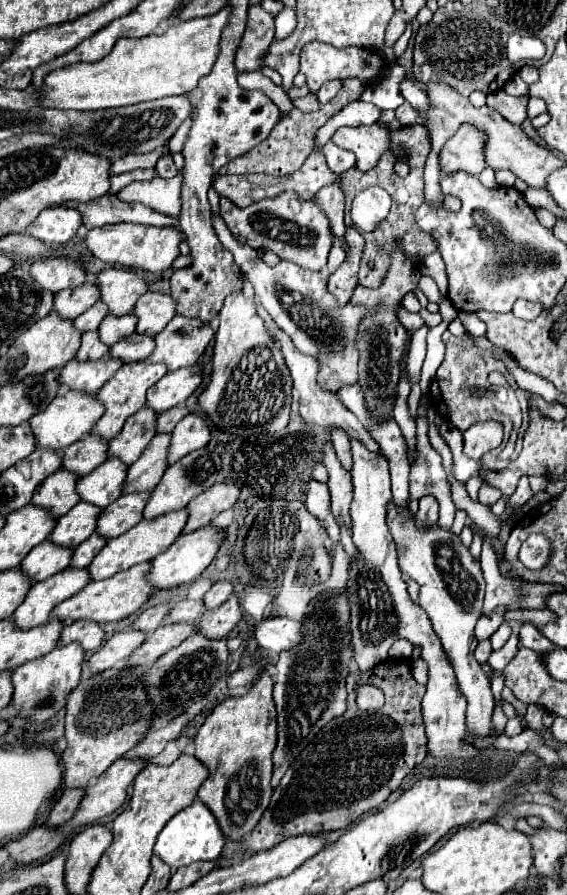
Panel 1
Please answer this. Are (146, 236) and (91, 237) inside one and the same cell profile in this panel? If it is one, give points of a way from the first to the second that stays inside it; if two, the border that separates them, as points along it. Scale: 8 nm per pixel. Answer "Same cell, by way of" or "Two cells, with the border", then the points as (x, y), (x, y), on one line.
Same cell, by way of (142, 251), (122, 238)

